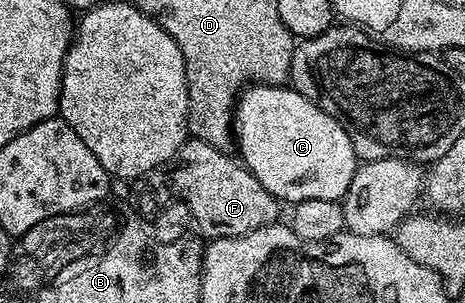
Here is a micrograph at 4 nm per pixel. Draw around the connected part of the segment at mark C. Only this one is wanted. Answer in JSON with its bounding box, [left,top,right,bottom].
[235,85,359,205]

